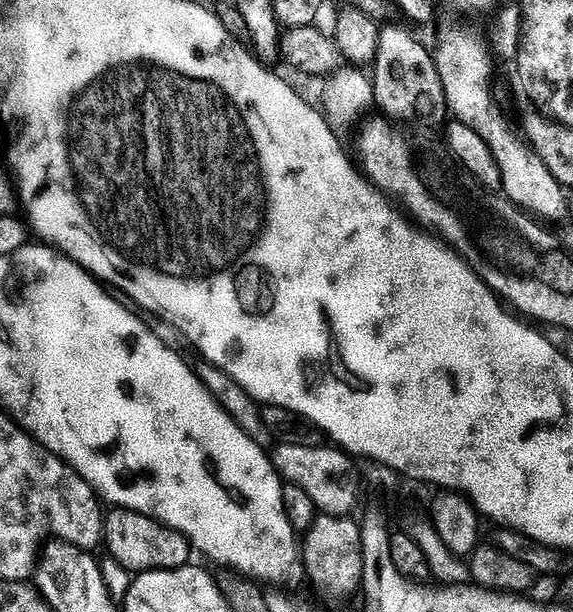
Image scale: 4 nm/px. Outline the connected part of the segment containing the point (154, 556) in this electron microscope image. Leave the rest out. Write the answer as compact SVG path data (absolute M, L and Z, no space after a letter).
M112 508L103 515L103 545L108 545L112 558L124 570L132 570L133 575L145 574L148 570L177 570L193 561L191 542L174 528L146 516L142 512Z

